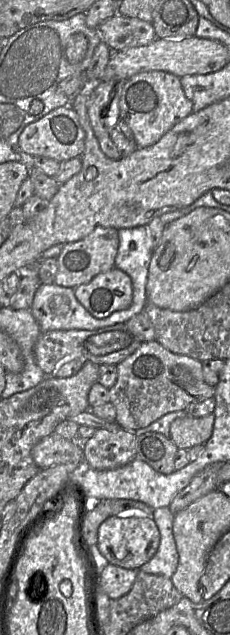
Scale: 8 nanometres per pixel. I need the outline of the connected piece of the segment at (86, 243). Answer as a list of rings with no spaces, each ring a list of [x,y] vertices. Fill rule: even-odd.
[[[111,227],[97,228],[79,241],[64,244],[61,253],[57,257],[58,271],[54,284],[74,289],[90,282],[98,274],[115,267],[118,248],[118,230]]]

